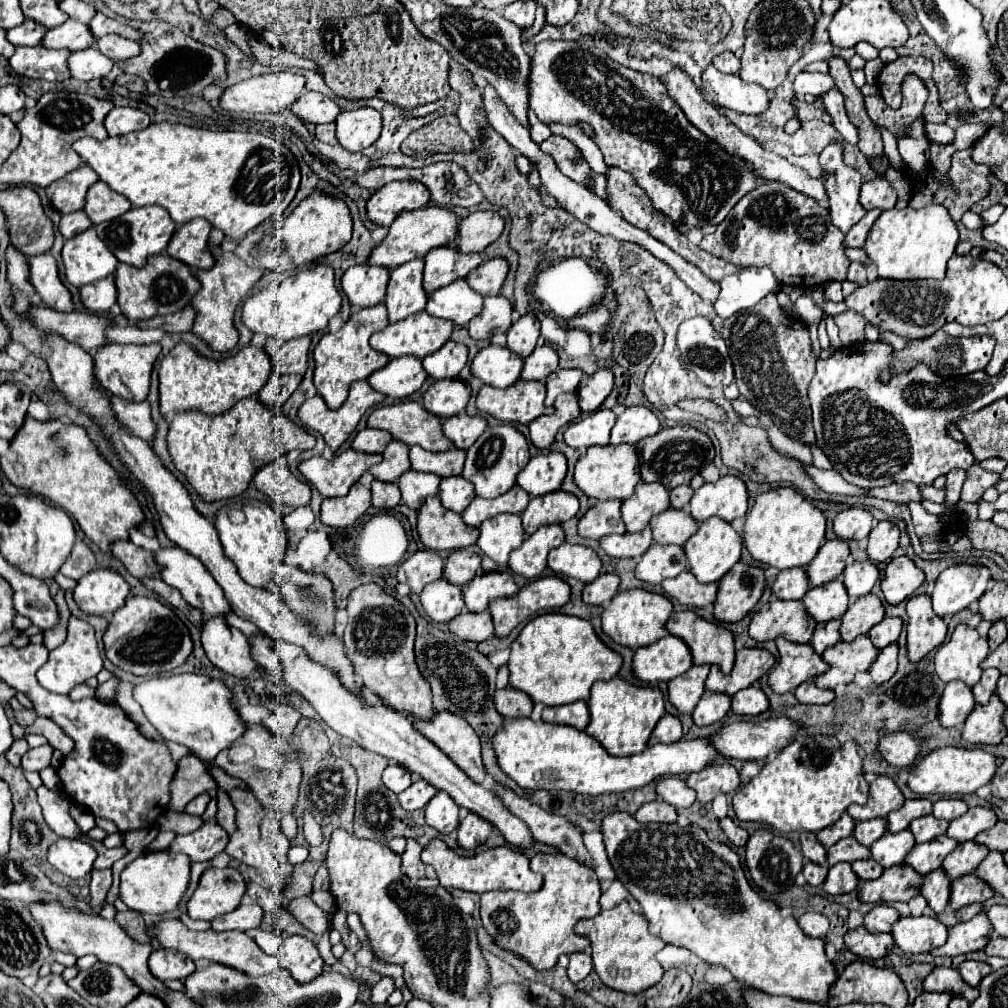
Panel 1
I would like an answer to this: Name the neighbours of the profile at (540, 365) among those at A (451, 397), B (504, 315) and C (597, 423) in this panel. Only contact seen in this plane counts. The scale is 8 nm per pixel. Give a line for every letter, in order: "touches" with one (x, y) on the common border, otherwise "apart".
A: apart
B: apart
C: apart

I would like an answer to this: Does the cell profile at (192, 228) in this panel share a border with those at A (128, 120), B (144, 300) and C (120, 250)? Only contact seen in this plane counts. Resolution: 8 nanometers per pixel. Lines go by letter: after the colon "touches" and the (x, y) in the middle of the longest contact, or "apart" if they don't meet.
A: apart
B: touches (178, 260)
C: touches (170, 238)

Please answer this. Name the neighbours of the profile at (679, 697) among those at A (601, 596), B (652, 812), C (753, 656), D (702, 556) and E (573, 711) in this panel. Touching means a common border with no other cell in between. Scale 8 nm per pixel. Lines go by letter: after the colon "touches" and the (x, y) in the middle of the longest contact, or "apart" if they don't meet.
A: apart
B: apart
C: touches (707, 677)
D: apart
E: apart

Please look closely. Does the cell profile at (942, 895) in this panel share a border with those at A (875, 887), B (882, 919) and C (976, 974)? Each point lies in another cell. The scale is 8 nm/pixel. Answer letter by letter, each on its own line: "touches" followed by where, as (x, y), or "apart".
A: touches (921, 884)
B: apart
C: apart

